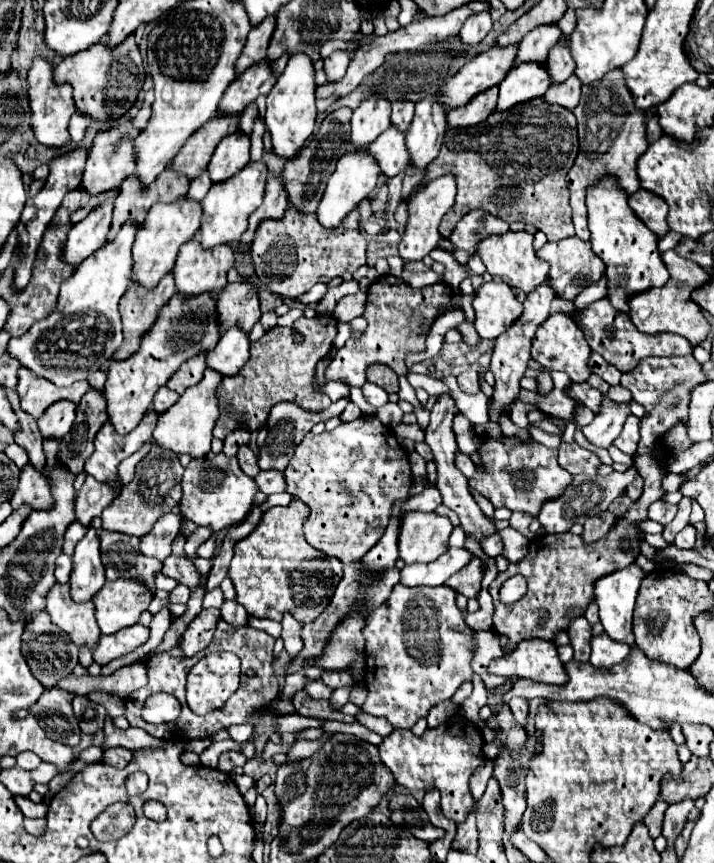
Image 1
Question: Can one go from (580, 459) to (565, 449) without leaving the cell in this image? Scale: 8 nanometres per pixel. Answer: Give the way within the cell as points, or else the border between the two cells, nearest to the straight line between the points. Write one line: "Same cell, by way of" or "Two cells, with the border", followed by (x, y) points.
Same cell, by way of (572, 456)

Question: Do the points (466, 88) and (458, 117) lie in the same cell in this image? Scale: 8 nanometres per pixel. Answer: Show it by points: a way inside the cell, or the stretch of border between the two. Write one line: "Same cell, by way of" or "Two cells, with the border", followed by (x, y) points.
Two cells, with the border (448, 110), (462, 107), (475, 95), (491, 87), (498, 86)

